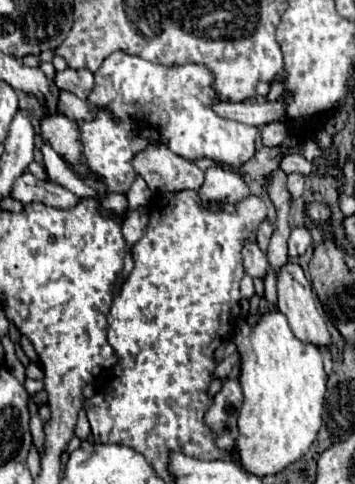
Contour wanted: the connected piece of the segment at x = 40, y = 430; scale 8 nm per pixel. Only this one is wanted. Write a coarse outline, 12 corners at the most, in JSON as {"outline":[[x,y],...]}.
{"outline":[[30,401],[30,431],[34,447],[44,453],[44,423],[38,417],[38,407]]}

